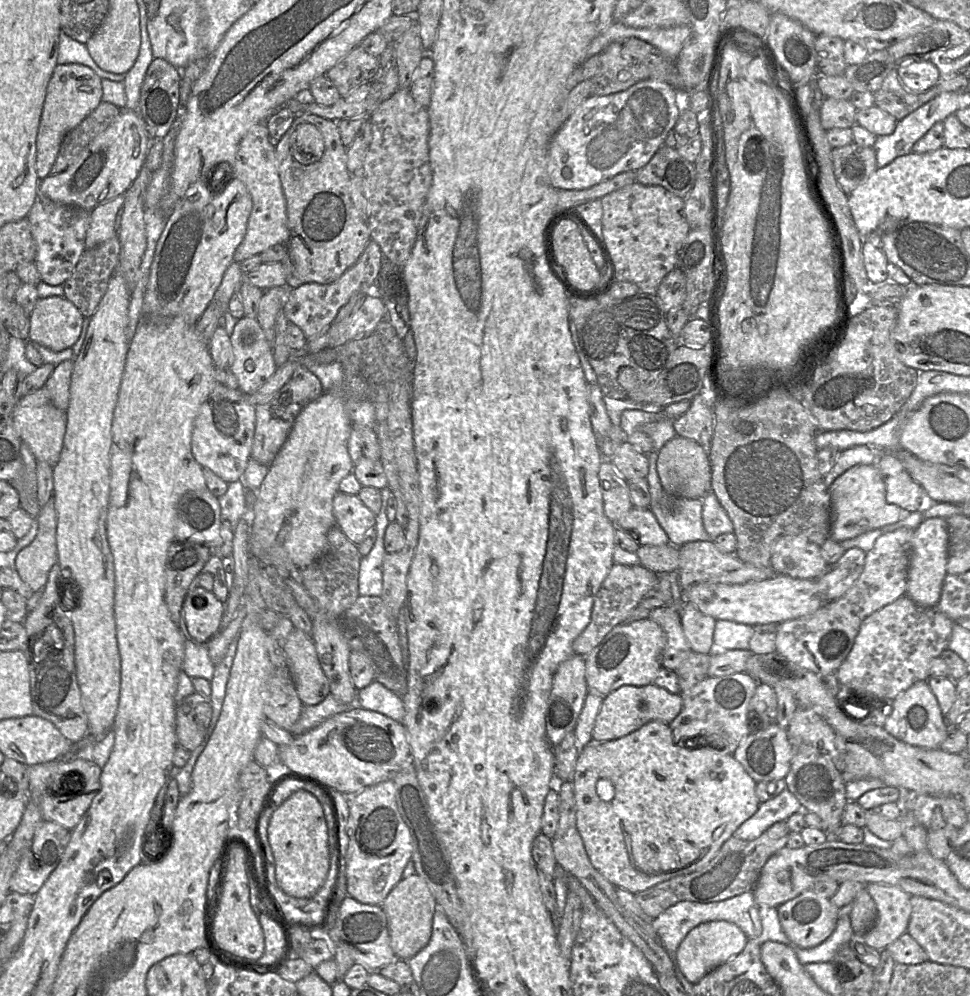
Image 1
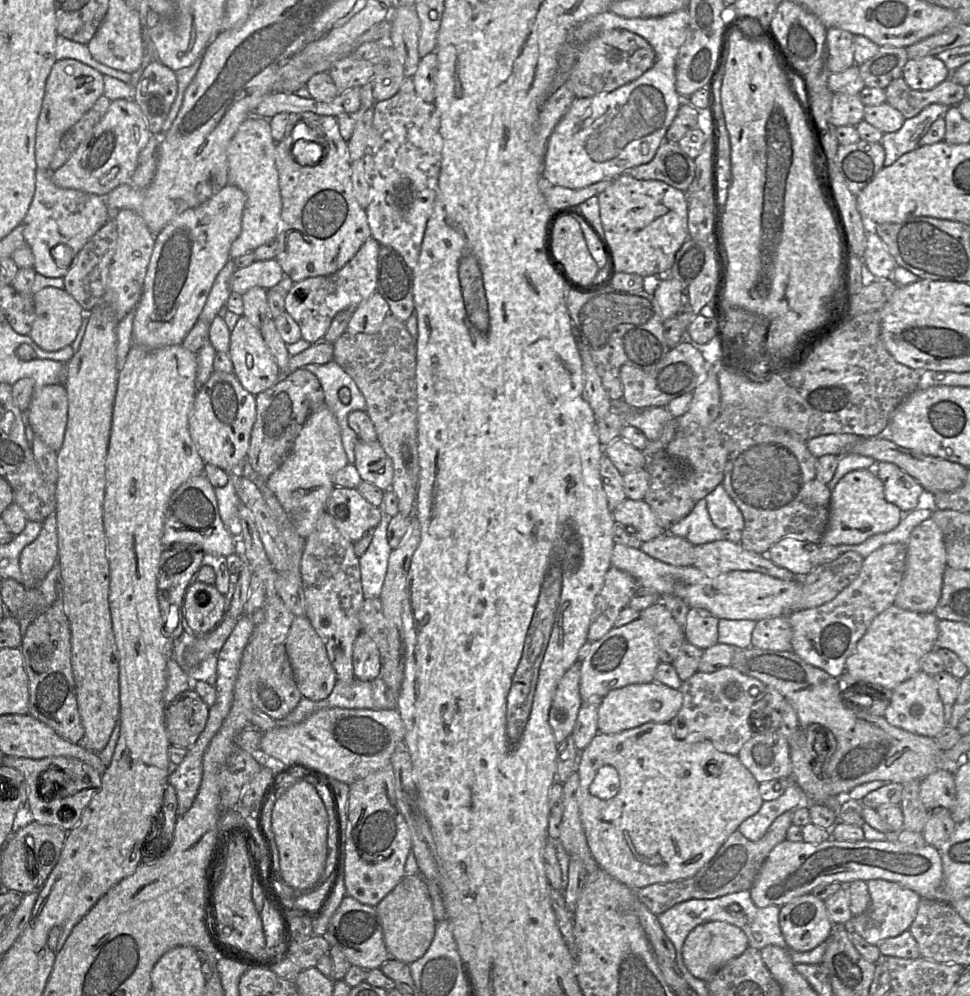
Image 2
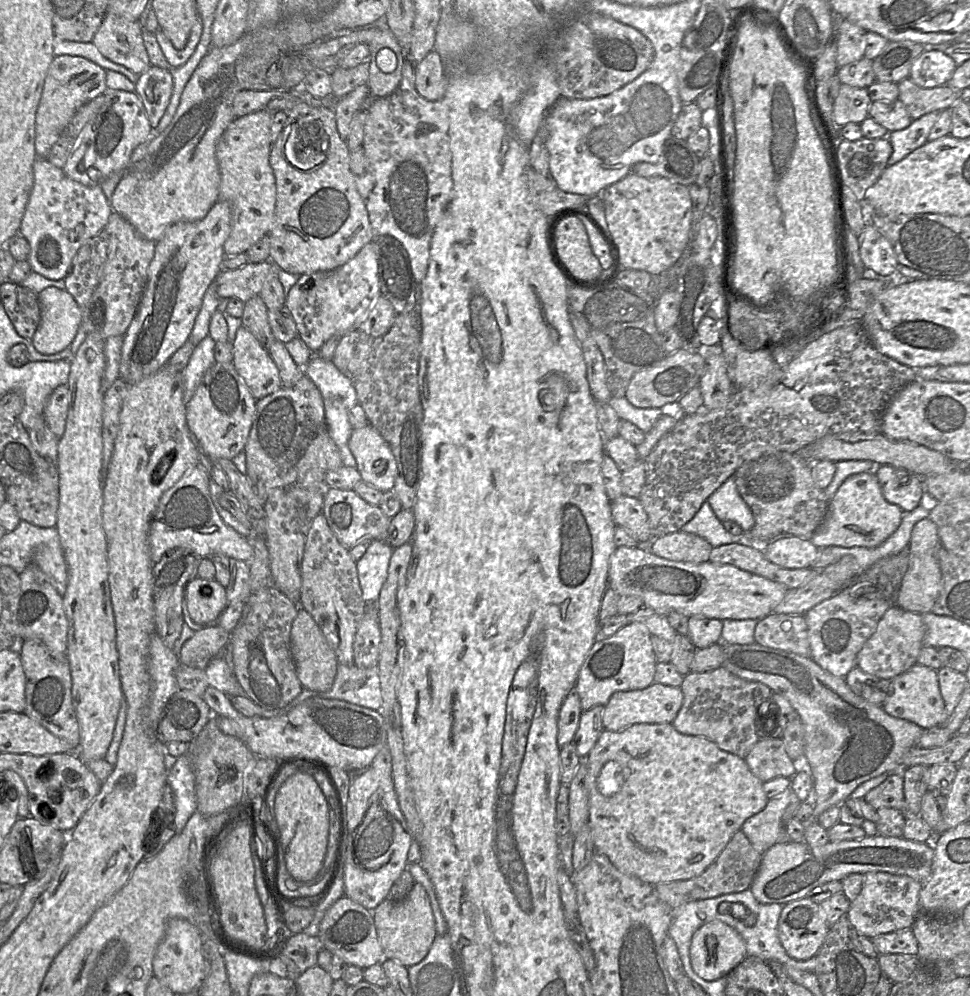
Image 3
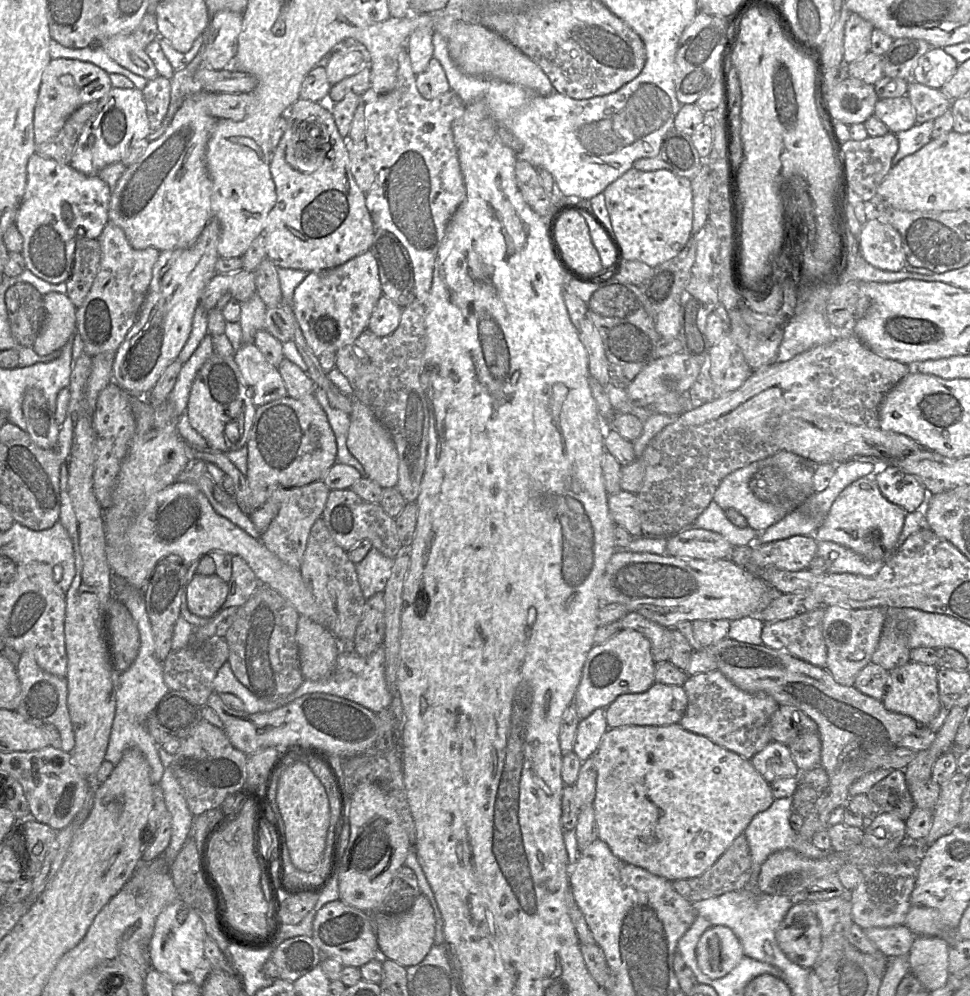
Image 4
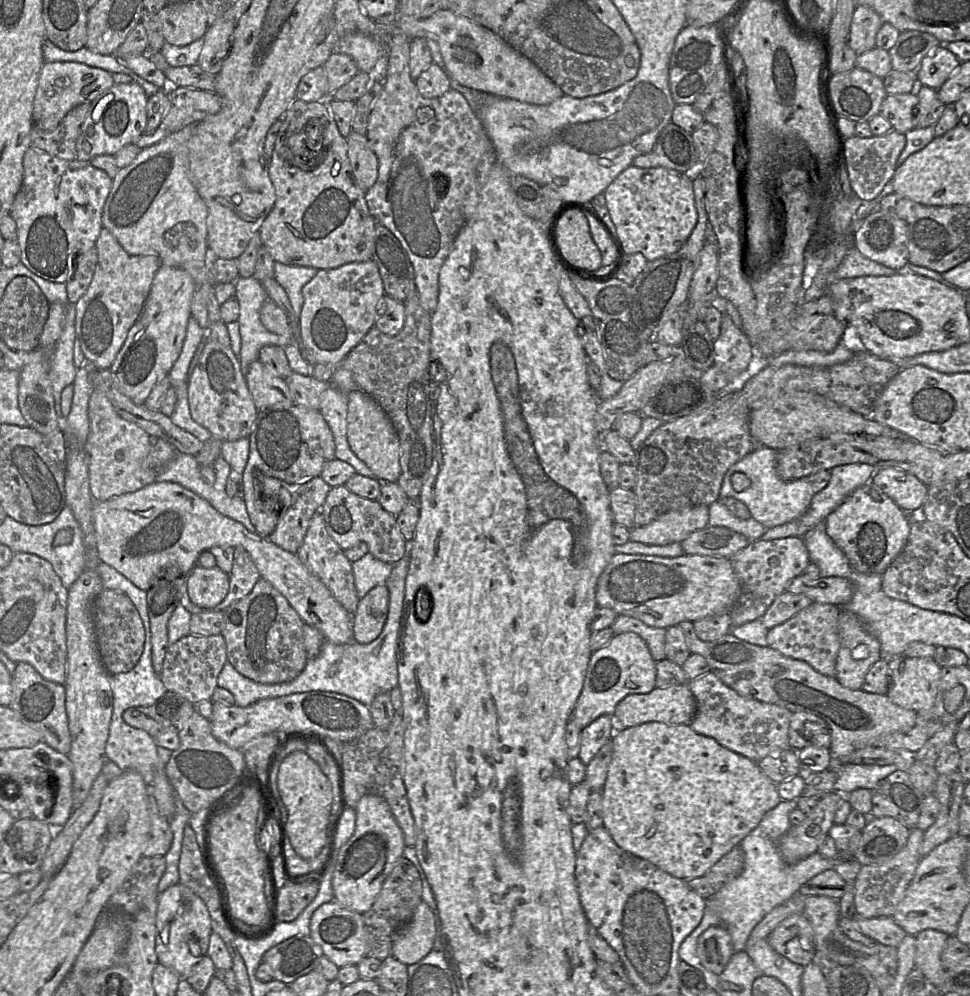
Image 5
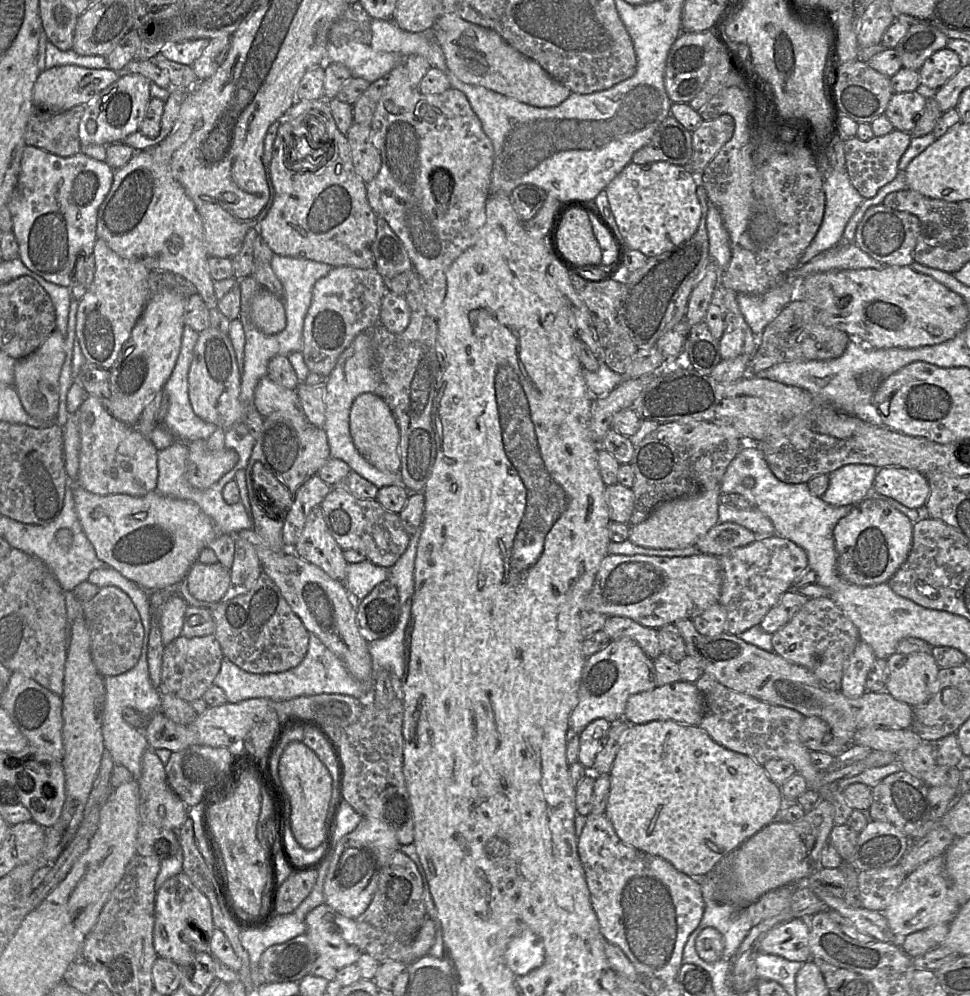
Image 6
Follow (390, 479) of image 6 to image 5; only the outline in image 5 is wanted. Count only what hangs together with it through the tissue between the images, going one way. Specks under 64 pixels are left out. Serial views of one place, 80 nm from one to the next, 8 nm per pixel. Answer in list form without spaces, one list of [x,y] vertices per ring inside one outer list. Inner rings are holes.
[[[342,365],[335,367],[329,386],[320,395],[320,408],[335,443],[335,459],[354,467],[357,474],[376,478],[367,465],[351,450],[347,439],[348,394],[359,387],[351,372]]]

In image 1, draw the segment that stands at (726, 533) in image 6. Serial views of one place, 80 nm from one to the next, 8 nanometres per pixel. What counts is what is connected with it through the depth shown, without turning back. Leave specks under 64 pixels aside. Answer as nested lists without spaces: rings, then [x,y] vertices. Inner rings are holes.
[[[670,543],[660,546],[642,545],[636,553],[640,565],[656,574],[678,569],[679,548]]]

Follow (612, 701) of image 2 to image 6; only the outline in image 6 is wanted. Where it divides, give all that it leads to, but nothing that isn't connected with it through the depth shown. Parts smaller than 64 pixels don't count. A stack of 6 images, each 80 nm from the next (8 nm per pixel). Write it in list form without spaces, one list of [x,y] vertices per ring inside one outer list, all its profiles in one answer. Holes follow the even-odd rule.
[[[679,680],[652,690],[631,695],[626,703],[624,720],[629,724],[645,724],[654,720],[673,720],[698,726],[706,713],[706,701],[695,683]]]

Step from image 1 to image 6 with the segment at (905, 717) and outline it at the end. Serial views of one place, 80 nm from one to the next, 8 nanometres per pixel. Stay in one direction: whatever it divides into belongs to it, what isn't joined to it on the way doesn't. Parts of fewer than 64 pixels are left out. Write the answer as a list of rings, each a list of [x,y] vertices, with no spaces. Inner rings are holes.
[[[896,652],[887,659],[885,690],[911,707],[921,705],[937,691],[939,669],[931,652]]]

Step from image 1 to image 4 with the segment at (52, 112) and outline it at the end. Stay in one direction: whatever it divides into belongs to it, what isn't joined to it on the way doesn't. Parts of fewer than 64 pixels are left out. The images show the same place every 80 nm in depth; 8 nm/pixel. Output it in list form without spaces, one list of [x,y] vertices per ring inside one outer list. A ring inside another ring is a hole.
[[[68,58],[51,59],[42,74],[34,109],[34,142],[41,144],[54,138],[74,110],[88,102],[99,101],[111,88],[109,74],[91,62]]]

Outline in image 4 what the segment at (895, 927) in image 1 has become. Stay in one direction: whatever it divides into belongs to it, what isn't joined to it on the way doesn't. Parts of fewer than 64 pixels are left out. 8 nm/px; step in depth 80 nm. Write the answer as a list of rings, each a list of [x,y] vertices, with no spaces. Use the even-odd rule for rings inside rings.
[[[898,863],[868,865],[861,868],[861,880],[856,888],[848,893],[848,899],[852,904],[853,923],[862,929],[903,925],[910,908],[910,896],[918,879],[919,866],[920,864]]]

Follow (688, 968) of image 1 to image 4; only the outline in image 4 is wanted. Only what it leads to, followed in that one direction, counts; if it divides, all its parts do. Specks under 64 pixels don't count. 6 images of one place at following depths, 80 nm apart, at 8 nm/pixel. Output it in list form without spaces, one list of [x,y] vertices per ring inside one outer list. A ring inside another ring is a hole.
[[[727,926],[708,928],[696,947],[696,959],[700,970],[711,979],[727,975],[745,956],[741,942]]]

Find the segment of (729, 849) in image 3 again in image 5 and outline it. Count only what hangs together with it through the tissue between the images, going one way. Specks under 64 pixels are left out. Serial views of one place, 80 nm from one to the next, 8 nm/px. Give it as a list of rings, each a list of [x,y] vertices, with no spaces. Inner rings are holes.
[[[740,845],[723,856],[706,874],[691,880],[684,880],[687,885],[702,898],[709,899],[726,883],[737,877],[744,868],[744,851]]]

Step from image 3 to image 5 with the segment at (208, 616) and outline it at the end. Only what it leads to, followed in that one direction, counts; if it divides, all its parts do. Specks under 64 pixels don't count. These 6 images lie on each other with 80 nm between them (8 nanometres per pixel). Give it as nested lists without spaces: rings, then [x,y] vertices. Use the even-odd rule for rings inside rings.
[[[196,565],[185,581],[189,599],[202,610],[214,610],[229,591],[229,574],[218,566],[203,568]]]

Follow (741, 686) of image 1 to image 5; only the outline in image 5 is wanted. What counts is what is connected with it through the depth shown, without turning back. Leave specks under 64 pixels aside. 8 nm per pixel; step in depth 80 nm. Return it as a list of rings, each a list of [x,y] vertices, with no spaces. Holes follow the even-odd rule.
[[[712,671],[689,680],[687,684],[697,702],[697,712],[689,723],[695,732],[713,738],[723,747],[756,763],[775,752],[790,750],[790,710],[744,697],[727,686]]]

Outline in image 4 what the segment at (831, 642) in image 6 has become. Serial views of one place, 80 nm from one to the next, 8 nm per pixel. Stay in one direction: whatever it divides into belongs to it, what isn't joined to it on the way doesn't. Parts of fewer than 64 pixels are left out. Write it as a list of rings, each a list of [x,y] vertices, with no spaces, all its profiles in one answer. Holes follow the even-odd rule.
[[[819,607],[793,618],[764,623],[762,644],[825,668],[827,647],[823,638],[824,614],[825,608]]]

